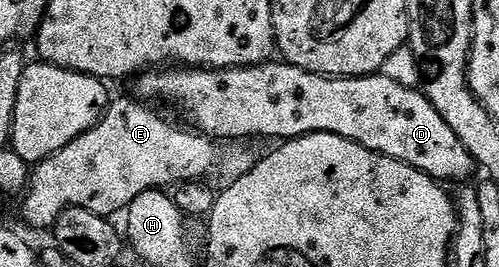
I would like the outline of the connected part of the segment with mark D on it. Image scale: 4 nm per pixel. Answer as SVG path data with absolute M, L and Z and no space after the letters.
M268 60L259 66L228 70L151 68L140 73L137 81L134 93L140 99L180 106L194 129L215 140L290 140L303 134L336 134L401 160L443 184L462 183L477 170L469 148L441 120L441 112L433 108L426 94L397 84L382 72L366 78L325 78L282 60Z

